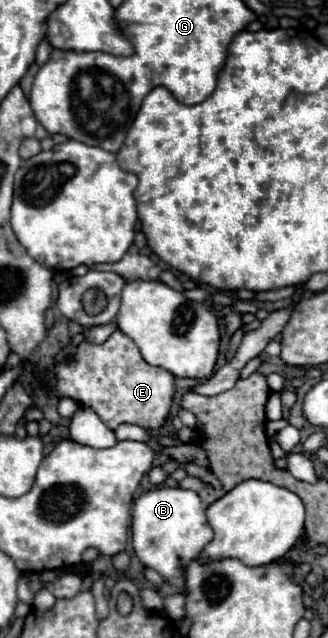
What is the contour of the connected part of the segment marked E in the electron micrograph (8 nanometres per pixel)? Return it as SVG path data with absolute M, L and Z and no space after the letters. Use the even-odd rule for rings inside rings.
M119 329L103 343L91 345L83 341L77 347L77 355L55 367L57 385L53 393L59 397L71 397L79 405L91 407L109 429L117 429L121 423L139 427L159 427L169 415L171 399L175 393L173 375L161 367L145 363L137 345Z

